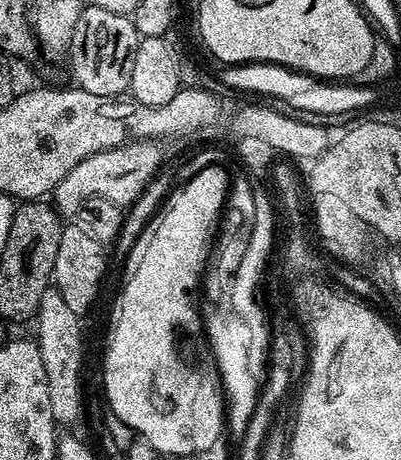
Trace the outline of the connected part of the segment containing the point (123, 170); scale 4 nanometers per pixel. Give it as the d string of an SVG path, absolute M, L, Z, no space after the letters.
M138 139L136 142L116 146L115 149L93 153L86 160L81 160L53 190L51 202L54 209L64 219L71 220L76 217L84 200L95 196L112 200L122 208L130 207L158 173L156 170L163 158L160 146L162 145L154 139Z

